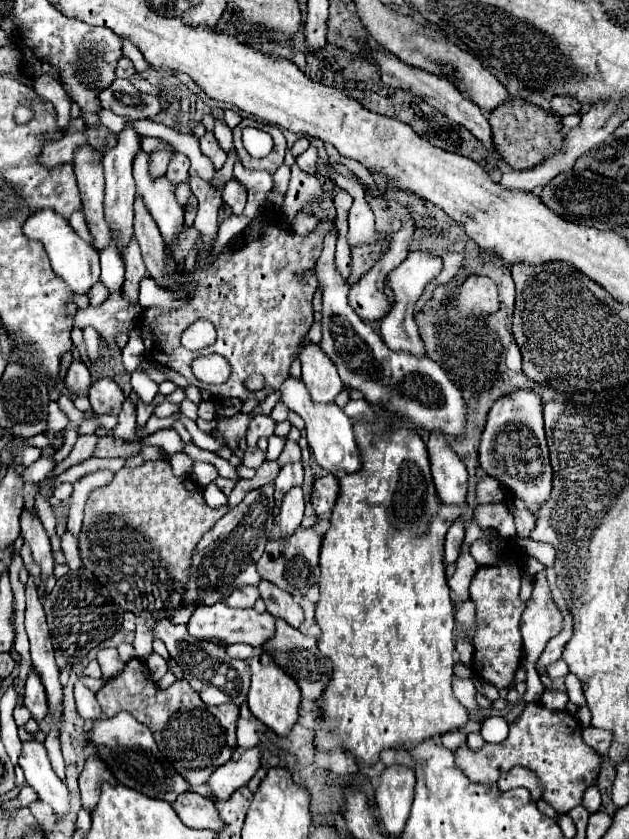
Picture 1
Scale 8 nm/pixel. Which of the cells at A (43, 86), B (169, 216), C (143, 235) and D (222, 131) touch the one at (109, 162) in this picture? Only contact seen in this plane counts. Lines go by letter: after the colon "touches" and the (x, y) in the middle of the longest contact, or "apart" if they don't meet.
A: apart
B: touches (132, 171)
C: touches (133, 213)
D: apart

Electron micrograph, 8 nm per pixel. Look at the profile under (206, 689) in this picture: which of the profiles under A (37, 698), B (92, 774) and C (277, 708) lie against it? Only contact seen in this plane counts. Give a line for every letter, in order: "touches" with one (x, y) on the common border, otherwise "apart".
A: apart
B: apart
C: touches (250, 683)

